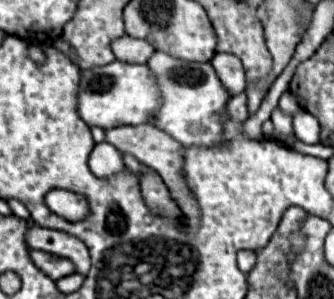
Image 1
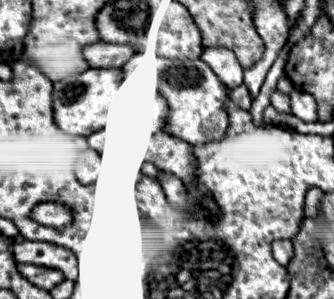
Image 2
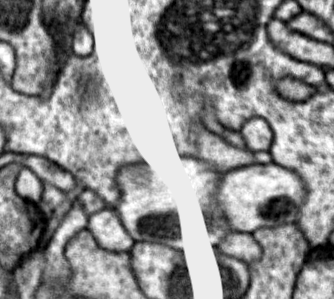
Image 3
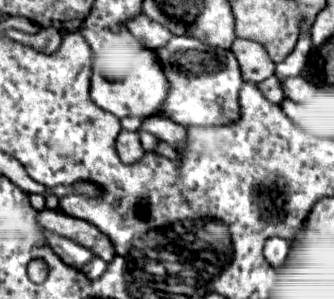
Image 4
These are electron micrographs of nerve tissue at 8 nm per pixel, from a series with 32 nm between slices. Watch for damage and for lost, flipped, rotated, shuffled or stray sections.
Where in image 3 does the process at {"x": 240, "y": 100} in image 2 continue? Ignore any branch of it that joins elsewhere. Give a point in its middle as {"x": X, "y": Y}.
{"x": 91, "y": 202}

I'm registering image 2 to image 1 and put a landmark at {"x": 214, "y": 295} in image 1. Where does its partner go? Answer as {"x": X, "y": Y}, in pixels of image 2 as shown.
{"x": 256, "y": 289}

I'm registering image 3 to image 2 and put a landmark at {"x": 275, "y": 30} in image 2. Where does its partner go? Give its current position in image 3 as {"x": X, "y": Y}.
{"x": 52, "y": 265}

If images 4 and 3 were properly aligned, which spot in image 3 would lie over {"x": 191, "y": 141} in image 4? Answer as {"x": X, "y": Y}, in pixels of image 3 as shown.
{"x": 197, "y": 141}

